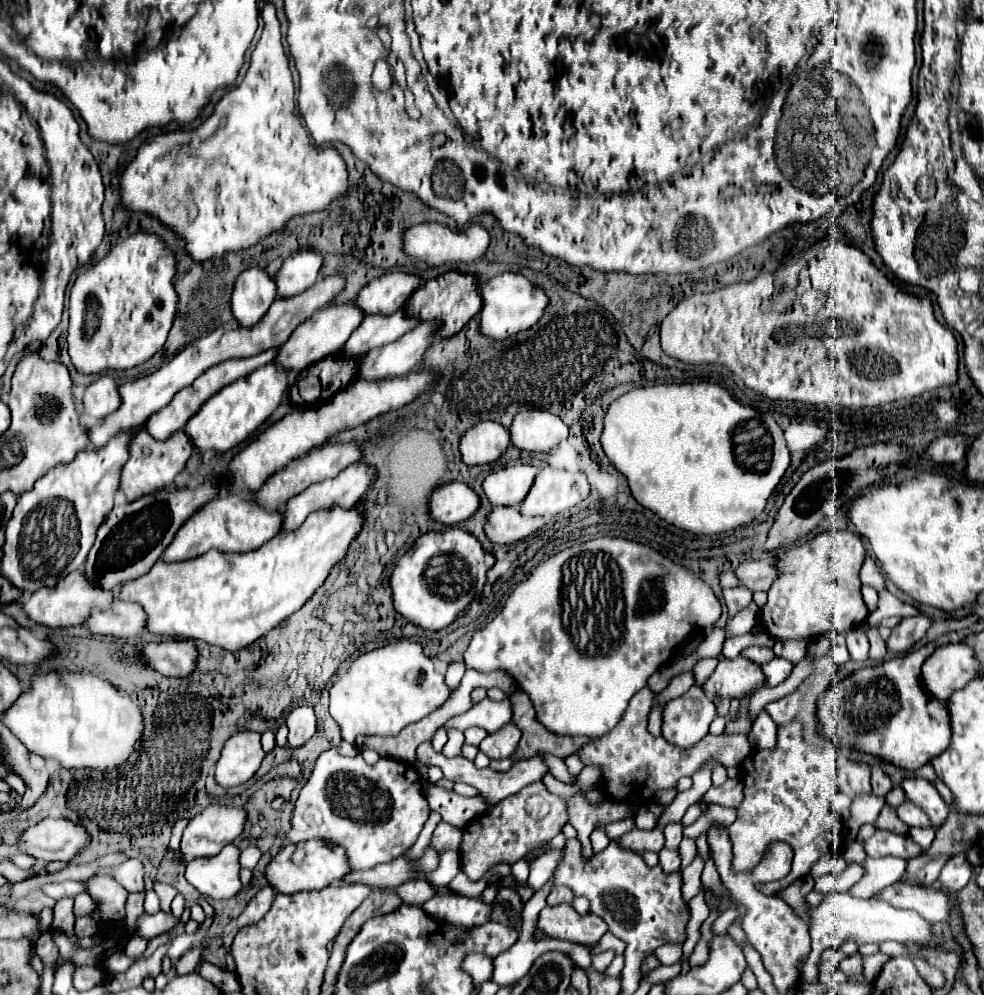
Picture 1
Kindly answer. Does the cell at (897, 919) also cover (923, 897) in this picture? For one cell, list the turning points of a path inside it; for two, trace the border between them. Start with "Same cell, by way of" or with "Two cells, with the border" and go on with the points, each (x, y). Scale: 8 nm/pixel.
Two cells, with the border (872, 899), (885, 901), (887, 904), (890, 904), (890, 907), (898, 908), (899, 910), (915, 911), (922, 919), (927, 920), (932, 925)

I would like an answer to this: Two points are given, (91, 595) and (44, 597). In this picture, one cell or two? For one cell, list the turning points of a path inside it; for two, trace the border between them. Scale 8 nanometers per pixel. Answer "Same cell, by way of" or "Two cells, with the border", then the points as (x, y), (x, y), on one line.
Same cell, by way of (67, 597)

